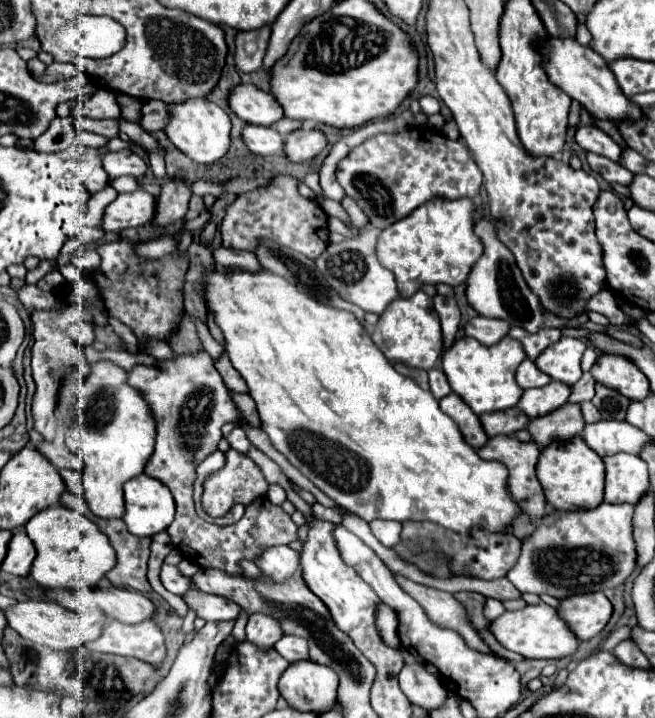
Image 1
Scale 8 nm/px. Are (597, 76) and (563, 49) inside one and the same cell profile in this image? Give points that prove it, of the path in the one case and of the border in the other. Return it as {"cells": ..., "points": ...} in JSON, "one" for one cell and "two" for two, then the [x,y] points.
{"cells":"one","points":[[577,67]]}

